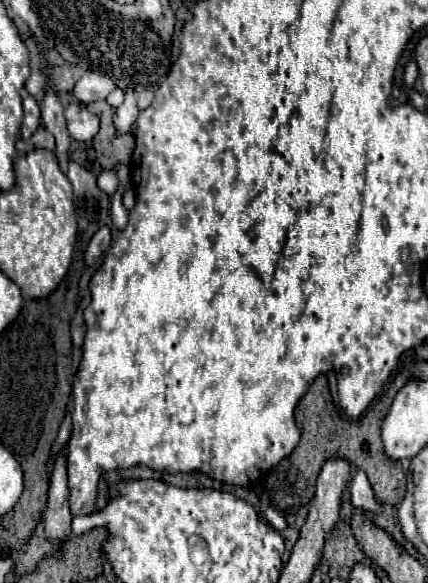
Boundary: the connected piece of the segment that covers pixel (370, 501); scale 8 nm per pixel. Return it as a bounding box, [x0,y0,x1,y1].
[347,469,383,513]

